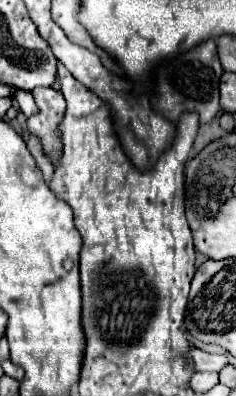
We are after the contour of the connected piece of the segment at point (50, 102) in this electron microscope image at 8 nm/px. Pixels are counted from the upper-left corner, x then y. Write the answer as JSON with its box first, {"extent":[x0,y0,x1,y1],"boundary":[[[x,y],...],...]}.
{"extent":[26,88,64,166],"boundary":[[[34,88],[38,112],[26,120],[28,132],[34,134],[44,150],[44,156],[56,166],[60,158],[60,120],[64,118],[64,96],[54,88]]]}

